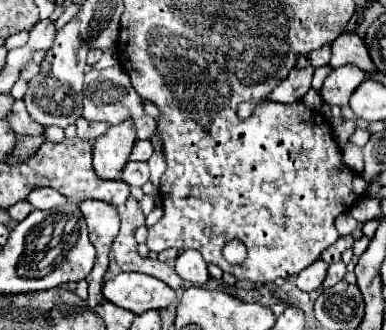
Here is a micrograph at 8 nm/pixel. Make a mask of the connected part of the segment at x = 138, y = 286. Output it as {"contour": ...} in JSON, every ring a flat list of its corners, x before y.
{"contour":[[120,272,116,278,104,282,102,294,108,302,134,314,166,308,176,300,176,292,168,284,138,272]]}

